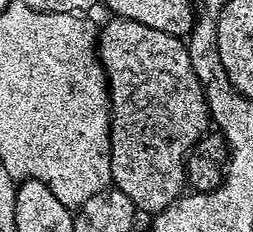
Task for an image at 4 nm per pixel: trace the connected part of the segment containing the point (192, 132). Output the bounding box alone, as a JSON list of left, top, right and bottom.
[98,18,210,214]

